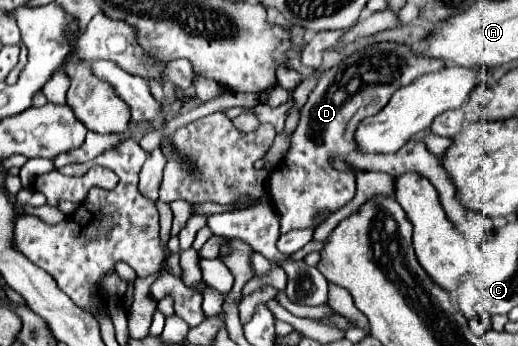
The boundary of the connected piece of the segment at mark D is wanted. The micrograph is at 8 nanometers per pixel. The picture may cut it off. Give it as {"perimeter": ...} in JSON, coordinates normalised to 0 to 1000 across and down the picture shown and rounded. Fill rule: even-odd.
{"perimeter":[[[730,121],[676,156],[672,168],[664,168],[660,179],[645,185],[641,197],[625,202],[614,220],[606,260],[595,272],[595,295],[579,318],[579,353],[560,399],[560,428],[544,474],[521,497],[521,520],[517,520],[521,572],[529,584],[529,601],[541,618],[544,676],[571,659],[598,659],[606,642],[606,618],[614,607],[641,618],[645,607],[653,607],[656,595],[664,595],[672,578],[678,578],[687,552],[683,491],[745,497],[764,514],[776,509],[780,497],[807,497],[811,509],[826,514],[838,532],[865,630],[880,647],[880,659],[896,682],[911,682],[915,694],[934,694],[950,671],[954,653],[942,624],[934,624],[931,613],[900,607],[896,590],[888,590],[880,538],[873,532],[849,457],[826,439],[822,416],[815,410],[815,387],[792,399],[772,428],[772,439],[757,439],[757,445],[707,445],[707,439],[695,439],[691,416],[683,410],[683,382],[695,347],[734,324],[772,249],[799,237],[815,214],[842,208],[853,191],[857,191],[853,173],[838,173],[826,162],[811,168],[784,127]],[[641,457],[664,462],[680,491],[653,497],[637,474]]]}

